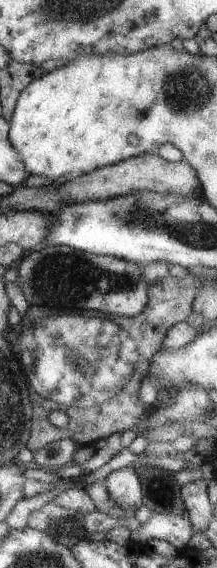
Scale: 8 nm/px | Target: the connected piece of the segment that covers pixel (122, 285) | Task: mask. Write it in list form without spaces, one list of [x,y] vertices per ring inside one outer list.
[[[47,245],[21,258],[17,284],[25,294],[28,306],[53,308],[63,312],[101,311],[105,315],[136,317],[147,308],[149,284],[143,276],[143,265],[113,256],[79,252],[69,246]]]

